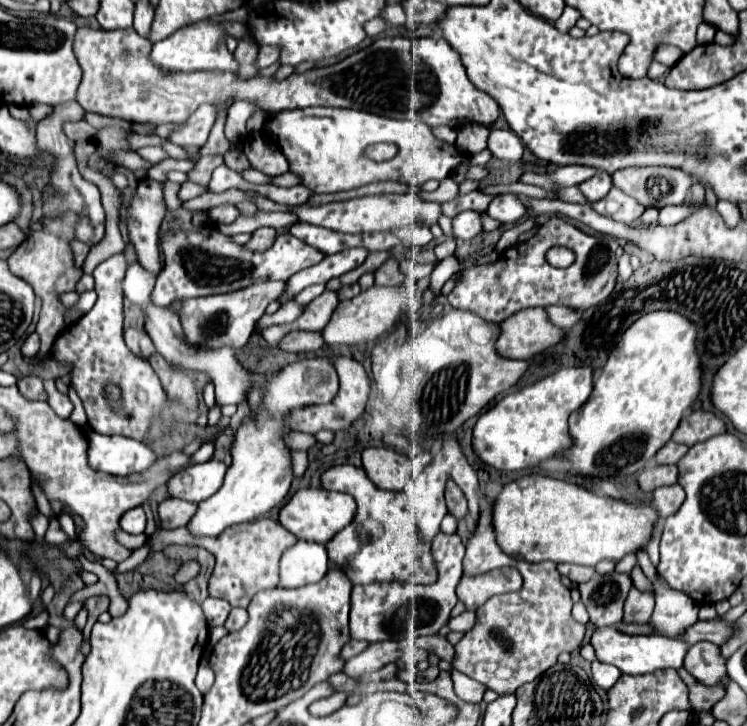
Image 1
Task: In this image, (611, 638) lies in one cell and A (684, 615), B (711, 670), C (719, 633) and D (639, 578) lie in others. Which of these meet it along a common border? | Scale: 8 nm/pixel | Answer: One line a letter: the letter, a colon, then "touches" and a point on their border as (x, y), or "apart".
A: touches (667, 636)
B: touches (685, 655)
C: touches (685, 641)
D: apart

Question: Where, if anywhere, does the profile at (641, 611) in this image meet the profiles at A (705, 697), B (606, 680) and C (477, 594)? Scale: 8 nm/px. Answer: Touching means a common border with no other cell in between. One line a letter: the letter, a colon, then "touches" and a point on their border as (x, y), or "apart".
A: apart
B: apart
C: apart

